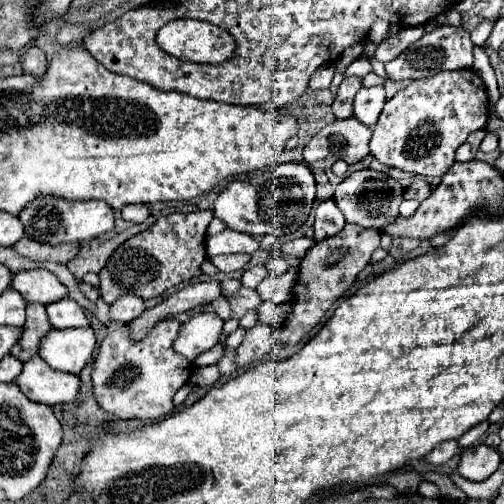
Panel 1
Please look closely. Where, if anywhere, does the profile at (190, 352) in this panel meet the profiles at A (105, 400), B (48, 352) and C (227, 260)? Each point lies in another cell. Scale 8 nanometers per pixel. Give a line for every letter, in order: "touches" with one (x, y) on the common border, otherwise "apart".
A: touches (176, 351)
B: apart
C: apart

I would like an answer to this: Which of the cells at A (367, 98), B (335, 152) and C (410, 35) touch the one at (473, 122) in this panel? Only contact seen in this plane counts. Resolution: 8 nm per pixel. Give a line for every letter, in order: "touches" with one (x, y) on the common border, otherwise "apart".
A: touches (380, 113)
B: touches (370, 140)
C: apart

